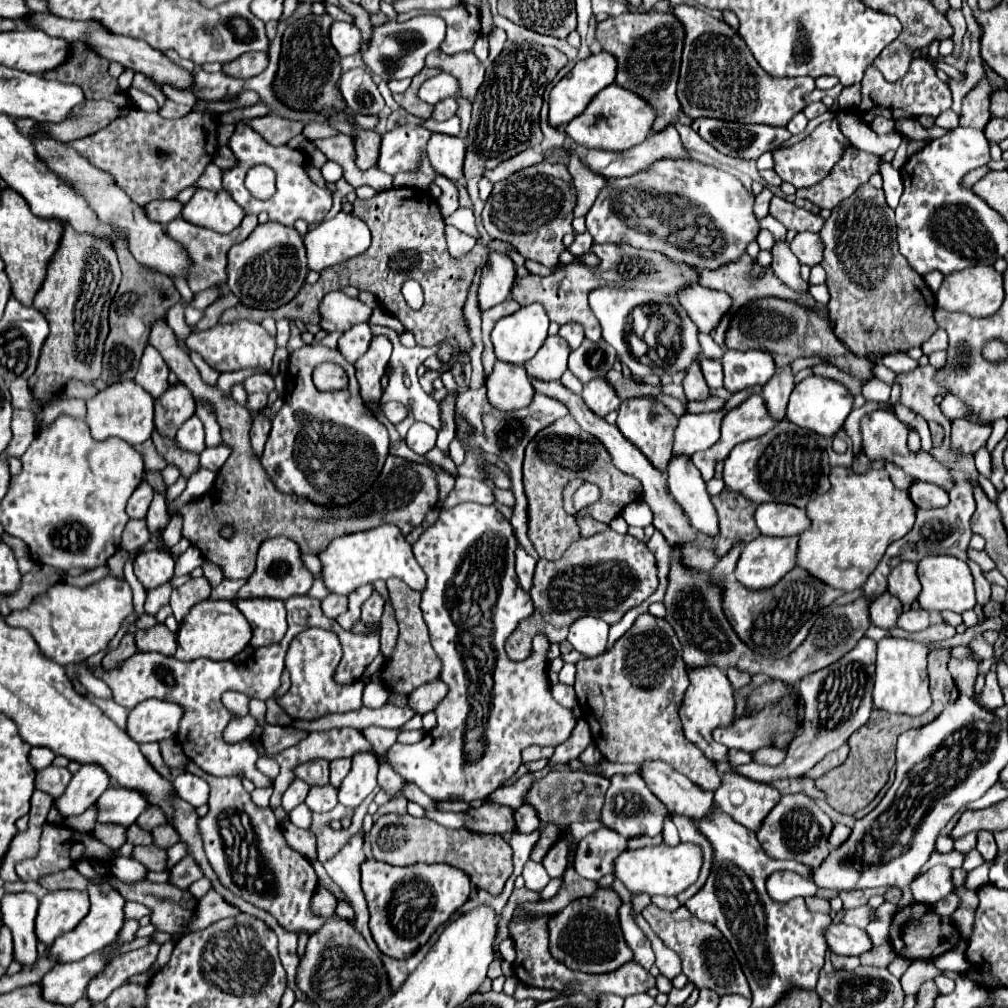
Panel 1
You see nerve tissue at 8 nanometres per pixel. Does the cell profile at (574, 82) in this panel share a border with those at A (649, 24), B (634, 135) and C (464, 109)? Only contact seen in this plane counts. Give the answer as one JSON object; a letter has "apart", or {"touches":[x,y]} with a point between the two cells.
{"A":{"touches":[616,61]},"B":{"touches":[588,103]},"C":"apart"}

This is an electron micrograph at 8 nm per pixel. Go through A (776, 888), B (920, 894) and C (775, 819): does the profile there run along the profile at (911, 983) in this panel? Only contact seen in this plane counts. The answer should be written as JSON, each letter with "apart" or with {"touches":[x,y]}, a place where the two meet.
{"A":"apart","B":"apart","C":"apart"}

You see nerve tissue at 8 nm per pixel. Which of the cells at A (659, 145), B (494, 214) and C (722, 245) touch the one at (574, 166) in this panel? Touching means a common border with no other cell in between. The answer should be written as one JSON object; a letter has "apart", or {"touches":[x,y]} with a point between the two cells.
{"A":{"touches":[590,169]},"B":{"touches":[574,188]},"C":{"touches":[596,197]}}

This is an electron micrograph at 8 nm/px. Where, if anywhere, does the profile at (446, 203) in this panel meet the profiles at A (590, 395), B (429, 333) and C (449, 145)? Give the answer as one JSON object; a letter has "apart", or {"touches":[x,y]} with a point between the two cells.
{"A":"apart","B":{"touches":[439,209]},"C":{"touches":[446,177]}}

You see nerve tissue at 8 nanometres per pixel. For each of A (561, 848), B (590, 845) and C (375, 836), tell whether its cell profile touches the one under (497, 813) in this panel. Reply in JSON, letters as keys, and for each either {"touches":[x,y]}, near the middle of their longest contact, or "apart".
{"A":"apart","B":"apart","C":{"touches":[484,833]}}

